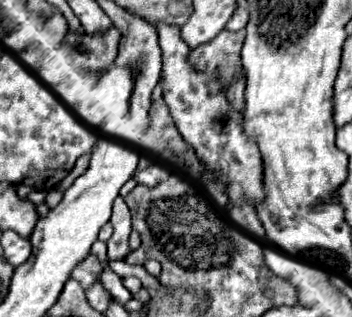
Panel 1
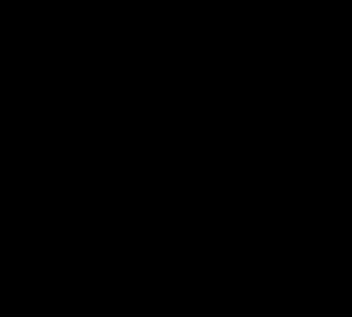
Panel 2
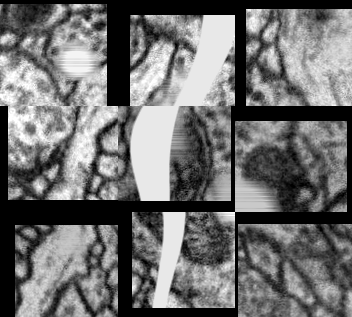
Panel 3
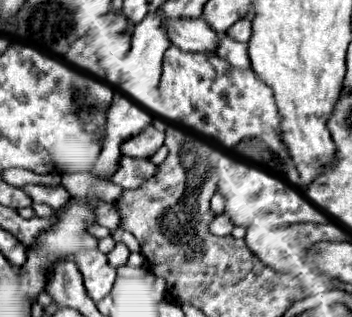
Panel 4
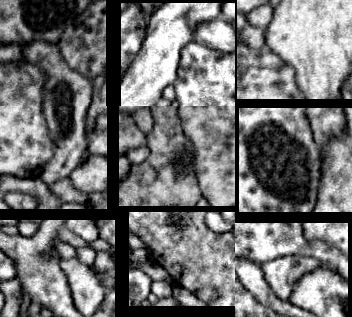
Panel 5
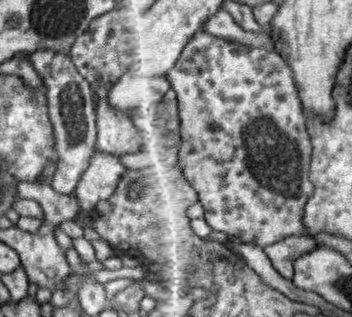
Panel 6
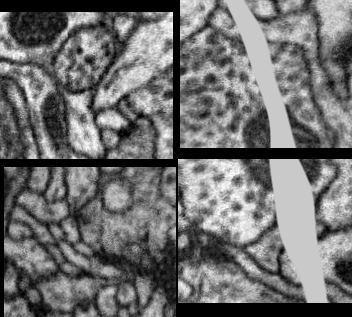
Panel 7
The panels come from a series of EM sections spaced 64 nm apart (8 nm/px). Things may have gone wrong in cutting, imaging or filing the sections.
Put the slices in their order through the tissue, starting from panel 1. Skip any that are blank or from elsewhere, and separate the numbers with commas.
1, 3, 4, 5, 6, 7

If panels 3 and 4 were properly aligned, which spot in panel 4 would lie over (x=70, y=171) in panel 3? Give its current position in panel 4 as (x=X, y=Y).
(x=91, y=180)

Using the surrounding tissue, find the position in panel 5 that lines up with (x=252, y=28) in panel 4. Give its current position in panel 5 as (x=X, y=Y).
(x=268, y=15)

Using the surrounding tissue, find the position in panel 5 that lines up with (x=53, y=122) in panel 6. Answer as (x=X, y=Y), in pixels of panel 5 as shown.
(x=44, y=114)

